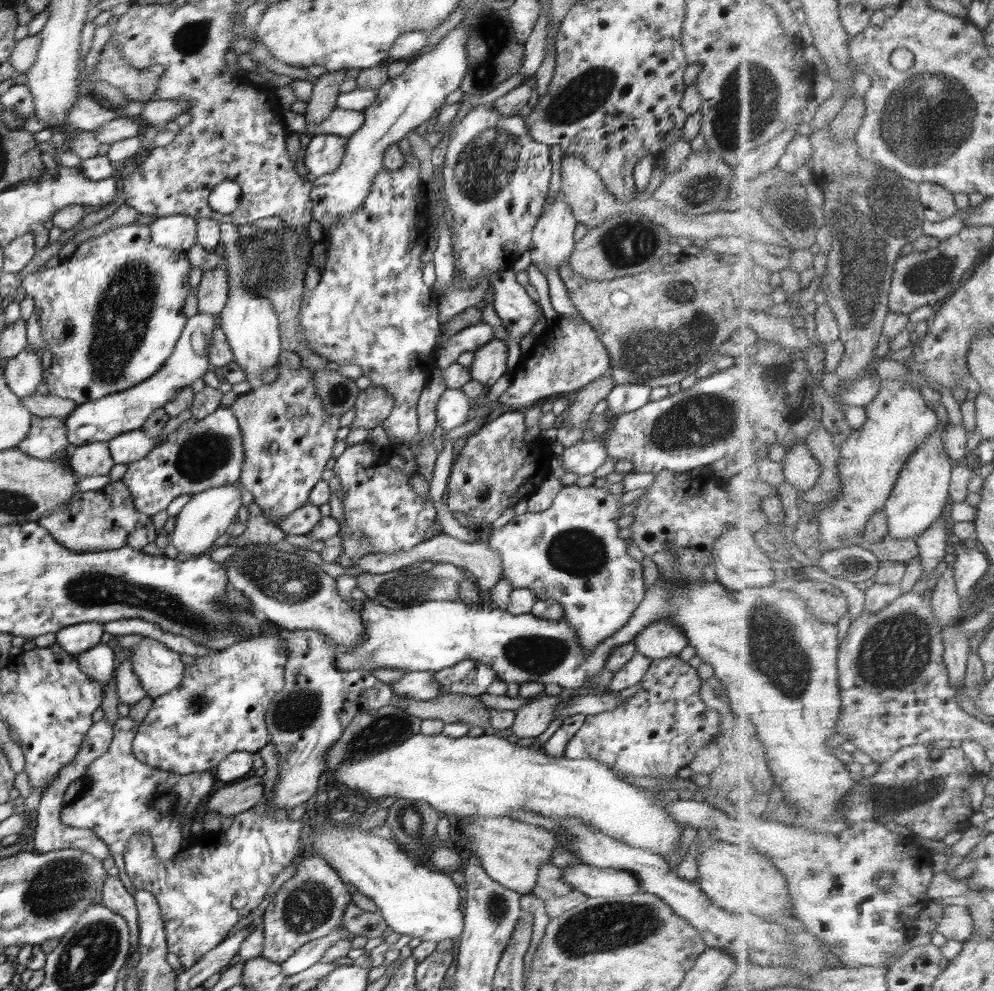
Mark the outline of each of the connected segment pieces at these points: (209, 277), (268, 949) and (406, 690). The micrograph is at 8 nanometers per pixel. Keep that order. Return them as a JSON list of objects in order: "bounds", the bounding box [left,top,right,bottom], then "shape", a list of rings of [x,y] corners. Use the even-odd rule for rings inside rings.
[{"bounds":[197,267,228,315],"shape":[[[222,267],[203,272],[197,290],[198,314],[220,315],[228,302],[227,279]]]},{"bounds":[261,854,352,964],"shape":[[[318,854],[302,856],[302,861],[296,867],[294,876],[274,894],[261,919],[264,935],[261,956],[278,964],[288,960],[304,943],[334,932],[343,924],[345,908],[352,903],[352,897],[338,871]]]},{"bounds":[388,671,442,700],"shape":[[[408,671],[388,685],[396,696],[408,696],[416,700],[436,698],[442,693],[432,671]]]}]

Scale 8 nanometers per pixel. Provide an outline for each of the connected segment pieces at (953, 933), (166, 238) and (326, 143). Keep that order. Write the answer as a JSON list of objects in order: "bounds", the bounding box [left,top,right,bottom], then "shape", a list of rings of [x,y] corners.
[{"bounds":[938,906,975,942],"shape":[[[948,906],[938,930],[949,940],[966,942],[975,936],[975,918],[966,906]]]},{"bounds":[148,216,197,252],"shape":[[[160,216],[148,225],[151,228],[151,239],[160,246],[187,252],[197,243],[197,219],[191,216]]]},{"bounds":[302,133,349,178],"shape":[[[320,133],[302,150],[302,161],[311,178],[336,170],[342,162],[349,137]]]}]

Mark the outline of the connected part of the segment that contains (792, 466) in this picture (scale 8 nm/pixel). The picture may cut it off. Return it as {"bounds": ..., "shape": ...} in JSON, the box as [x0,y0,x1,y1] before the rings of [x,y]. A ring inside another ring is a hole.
{"bounds":[784,441,822,490],"shape":[[[806,441],[791,447],[784,461],[787,480],[800,490],[812,490],[818,484],[822,476],[822,465]]]}

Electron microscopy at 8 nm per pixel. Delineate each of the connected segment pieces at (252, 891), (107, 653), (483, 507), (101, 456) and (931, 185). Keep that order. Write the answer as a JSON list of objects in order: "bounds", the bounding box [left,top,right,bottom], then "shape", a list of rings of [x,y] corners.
[{"bounds":[123,801,303,969],"shape":[[[262,801],[251,810],[236,815],[226,832],[204,832],[200,837],[191,838],[185,849],[181,849],[174,858],[167,861],[161,861],[157,857],[152,837],[148,834],[134,834],[127,840],[123,852],[125,871],[136,889],[154,894],[164,919],[168,952],[178,955],[182,969],[193,967],[209,950],[226,940],[235,931],[236,924],[267,897],[266,893],[278,873],[298,858],[299,842],[303,835],[302,824],[288,818],[284,810],[278,810],[274,814],[266,811],[268,808]]]},{"bounds":[75,643,115,686],"shape":[[[106,643],[97,644],[94,648],[80,653],[75,659],[84,674],[101,682],[104,686],[115,672],[114,650]]]},{"bounds":[446,409,553,528],"shape":[[[505,409],[505,413],[503,413],[499,418],[496,418],[496,420],[492,420],[490,423],[482,422],[482,427],[474,432],[472,435],[467,437],[466,445],[462,448],[462,451],[454,460],[452,465],[452,470],[450,473],[450,476],[448,477],[448,486],[447,486],[447,492],[446,492],[446,501],[448,508],[453,512],[462,512],[462,514],[465,514],[466,516],[471,516],[475,520],[476,526],[478,528],[487,526],[492,524],[494,520],[497,518],[500,518],[506,510],[510,510],[510,508],[514,508],[520,500],[528,499],[531,497],[539,488],[540,485],[543,484],[545,480],[549,477],[549,474],[551,473],[550,466],[550,459],[553,457],[553,453],[551,451],[551,445],[545,444],[544,442],[541,443],[539,440],[528,440],[526,436],[526,426],[525,426],[525,417],[522,412],[519,411],[513,411],[511,409]]]},{"bounds":[69,442,114,478],"shape":[[[87,442],[70,451],[69,465],[78,478],[107,475],[114,464],[108,442]]]},{"bounds":[921,182,958,222],"shape":[[[923,182],[921,184],[922,200],[927,206],[927,220],[930,222],[942,222],[958,214],[956,193],[945,186],[935,182]]]}]

